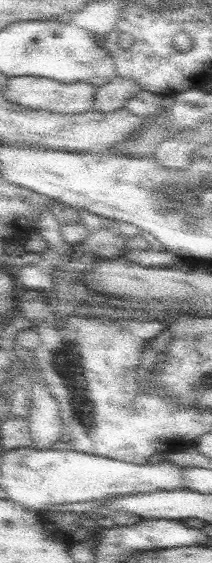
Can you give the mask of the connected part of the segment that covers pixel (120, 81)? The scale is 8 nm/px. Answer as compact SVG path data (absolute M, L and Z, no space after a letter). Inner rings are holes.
M116 76L108 84L97 88L93 110L98 110L100 114L114 112L126 106L130 98L136 96L141 90L140 84L134 80Z

